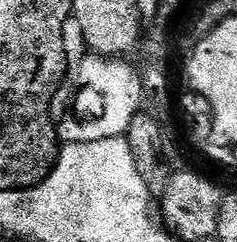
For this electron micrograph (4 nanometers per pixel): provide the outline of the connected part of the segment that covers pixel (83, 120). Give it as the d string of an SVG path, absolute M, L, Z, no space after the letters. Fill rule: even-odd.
M75 21L63 25L63 43L66 44L68 69L59 94L72 97L61 121L59 118L57 122L57 137L68 144L125 136L130 123L141 112L140 103L144 101L144 82L139 70L136 71L123 58L107 58L90 52L82 35L82 25ZM104 73L112 73L112 81L105 85Z

